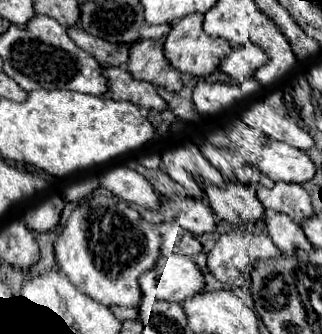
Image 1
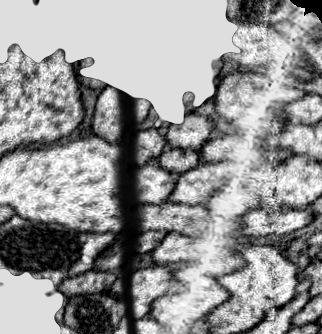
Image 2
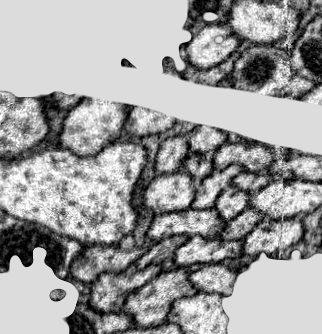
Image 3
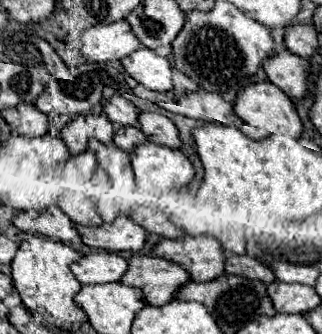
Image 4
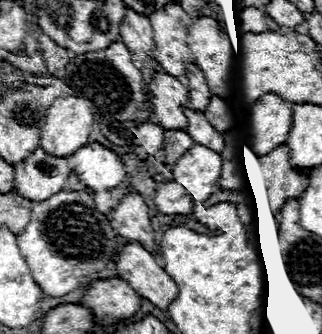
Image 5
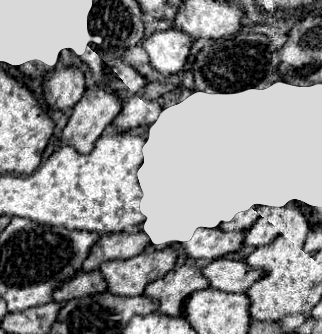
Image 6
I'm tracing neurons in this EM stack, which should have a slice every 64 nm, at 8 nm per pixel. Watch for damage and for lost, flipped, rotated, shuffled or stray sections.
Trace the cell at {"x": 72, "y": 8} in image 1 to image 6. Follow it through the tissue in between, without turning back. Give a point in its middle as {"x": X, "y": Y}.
{"x": 37, "y": 322}

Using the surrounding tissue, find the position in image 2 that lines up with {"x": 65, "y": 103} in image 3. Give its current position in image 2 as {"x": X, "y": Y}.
{"x": 91, "y": 89}

